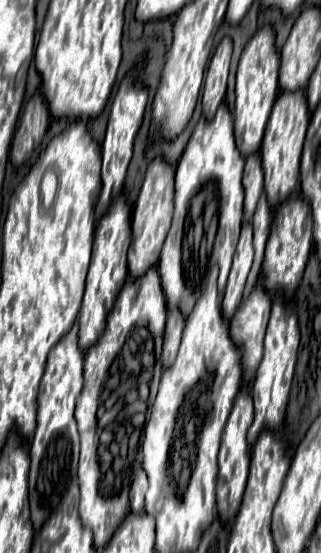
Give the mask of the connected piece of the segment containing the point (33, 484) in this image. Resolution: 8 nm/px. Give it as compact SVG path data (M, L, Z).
M73 326L49 352L47 368L37 396L37 432L29 450L31 452L29 502L35 532L39 532L49 514L57 510L63 494L67 492L69 482L77 478L79 432L73 412L81 388L83 388L83 352L77 344L77 326Z

